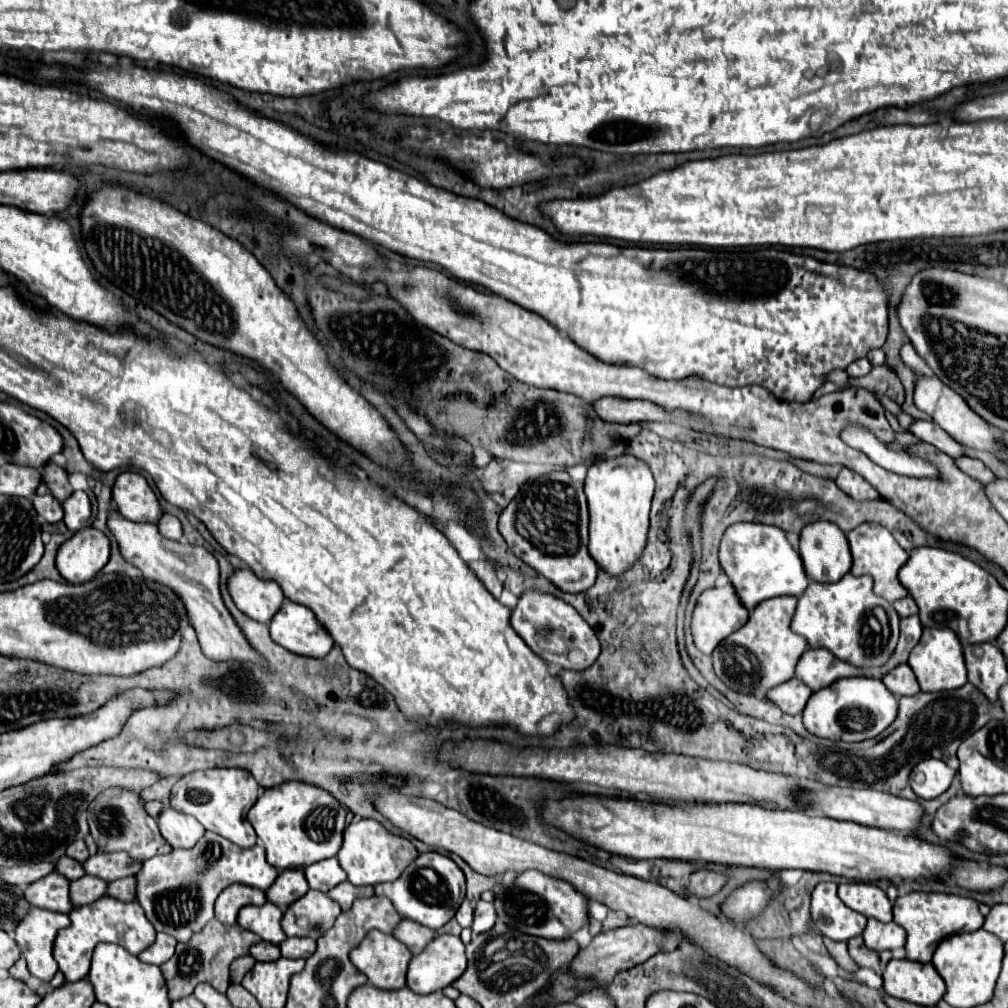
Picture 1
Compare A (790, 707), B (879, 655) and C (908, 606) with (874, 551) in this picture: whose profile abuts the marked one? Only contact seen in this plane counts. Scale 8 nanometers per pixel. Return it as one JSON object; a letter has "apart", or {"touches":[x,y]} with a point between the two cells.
{"A":"apart","B":{"touches":[872,585]},"C":{"touches":[900,598]}}

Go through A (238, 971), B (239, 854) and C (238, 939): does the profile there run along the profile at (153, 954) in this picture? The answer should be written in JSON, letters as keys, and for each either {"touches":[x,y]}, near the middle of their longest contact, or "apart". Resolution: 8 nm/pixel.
{"A":"apart","B":{"touches":[169,934]},"C":{"touches":[172,955]}}

